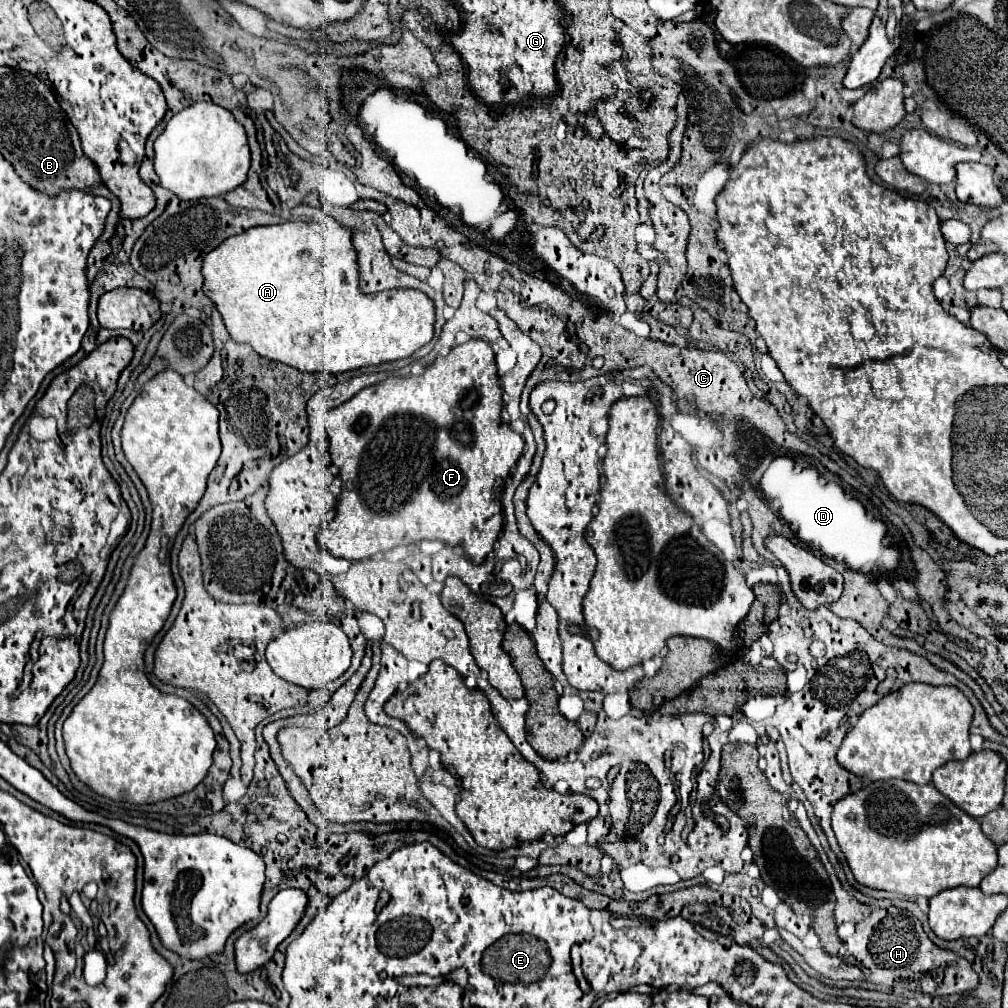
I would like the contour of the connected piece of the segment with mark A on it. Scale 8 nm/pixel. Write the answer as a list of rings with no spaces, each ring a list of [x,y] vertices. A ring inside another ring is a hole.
[[[329,219],[327,223],[281,223],[281,225],[271,225],[271,227],[253,227],[241,235],[225,239],[217,249],[213,249],[205,257],[203,265],[203,277],[205,277],[205,295],[215,303],[219,309],[225,327],[229,329],[231,337],[237,343],[249,343],[261,357],[275,359],[281,363],[287,363],[299,371],[329,371],[329,373],[341,373],[341,371],[351,371],[367,365],[379,365],[395,359],[405,359],[413,355],[417,349],[427,345],[433,339],[433,325],[435,325],[435,303],[429,299],[425,293],[419,289],[389,289],[383,293],[375,295],[363,295],[359,291],[359,281],[357,281],[357,271],[351,271],[351,257],[355,257],[353,243],[351,243],[351,231],[341,227],[335,219]]]

